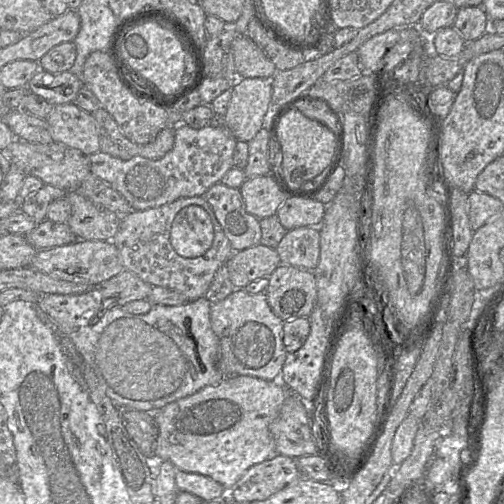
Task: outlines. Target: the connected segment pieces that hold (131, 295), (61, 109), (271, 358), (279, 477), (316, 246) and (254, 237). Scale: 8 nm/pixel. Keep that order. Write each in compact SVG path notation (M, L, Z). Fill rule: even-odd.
M123 270L118 275L95 286L102 297L103 309L148 299L152 286L129 270Z
M75 103L54 105L45 120L53 141L78 149L86 156L100 151L94 116Z
M235 289L233 293L231 293L228 297L226 297L222 301L211 304L210 316L211 316L212 330L219 340L221 355L225 359L225 363L229 366L230 374L241 375L241 376L251 376L251 377L255 377L255 378L266 380L266 381L278 381L283 365L286 361L287 354L288 354L283 343L284 321L273 312L273 310L271 309L268 303L267 296L265 293L249 294L244 289Z
M275 455L249 468L228 492L227 497L235 503L263 501L301 479L294 458Z
M296 227L287 231L276 251L282 264L314 271L320 256L319 227Z
M216 183L203 196L212 208L234 252L260 244L260 219L250 214L239 188Z

